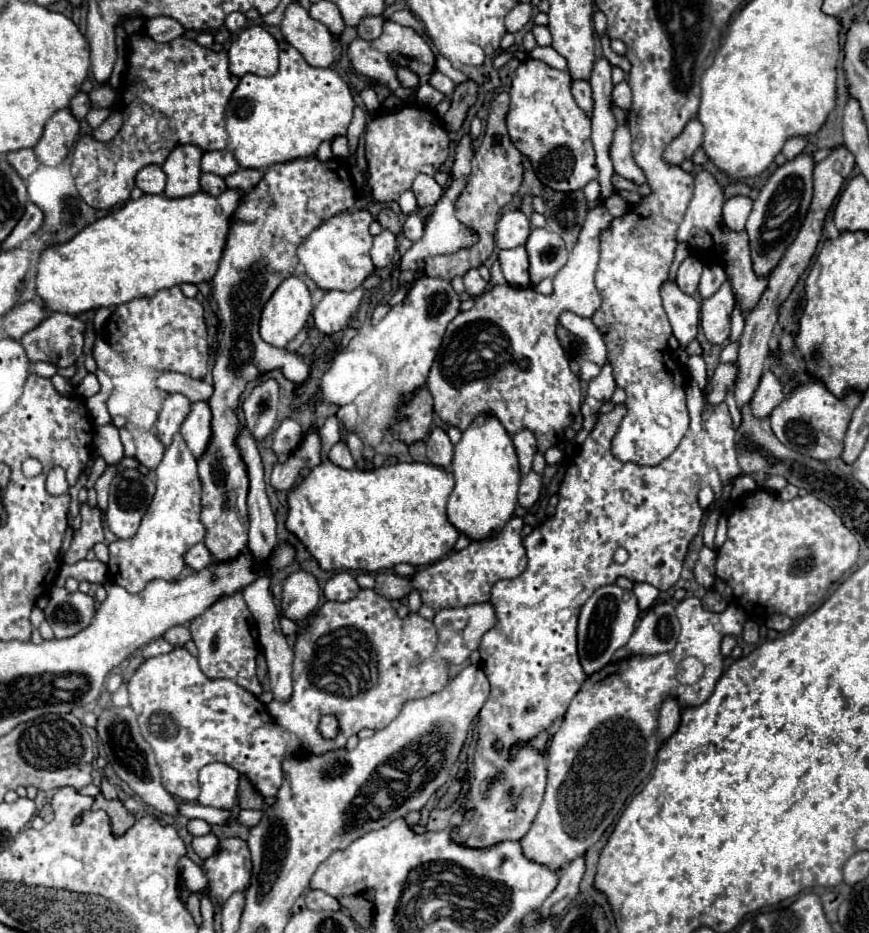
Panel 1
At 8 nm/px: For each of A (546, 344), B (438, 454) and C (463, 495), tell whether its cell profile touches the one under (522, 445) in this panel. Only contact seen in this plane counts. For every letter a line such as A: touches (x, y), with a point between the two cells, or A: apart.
A: touches (532, 432)
B: apart
C: touches (516, 454)

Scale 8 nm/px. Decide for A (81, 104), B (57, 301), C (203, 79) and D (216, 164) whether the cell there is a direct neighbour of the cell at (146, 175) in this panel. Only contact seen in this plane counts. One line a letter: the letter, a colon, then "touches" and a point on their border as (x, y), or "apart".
A: apart
B: touches (153, 194)
C: touches (141, 169)
D: apart

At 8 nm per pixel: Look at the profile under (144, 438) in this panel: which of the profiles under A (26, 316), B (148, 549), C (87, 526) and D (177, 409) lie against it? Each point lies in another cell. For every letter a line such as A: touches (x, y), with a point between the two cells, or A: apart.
A: apart
B: touches (160, 461)
C: apart
D: touches (158, 438)

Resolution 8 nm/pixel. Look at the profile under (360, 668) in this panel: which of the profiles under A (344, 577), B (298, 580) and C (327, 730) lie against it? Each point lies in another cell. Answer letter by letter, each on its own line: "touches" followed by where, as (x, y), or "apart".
A: touches (342, 601)
B: touches (317, 608)
C: touches (337, 725)

